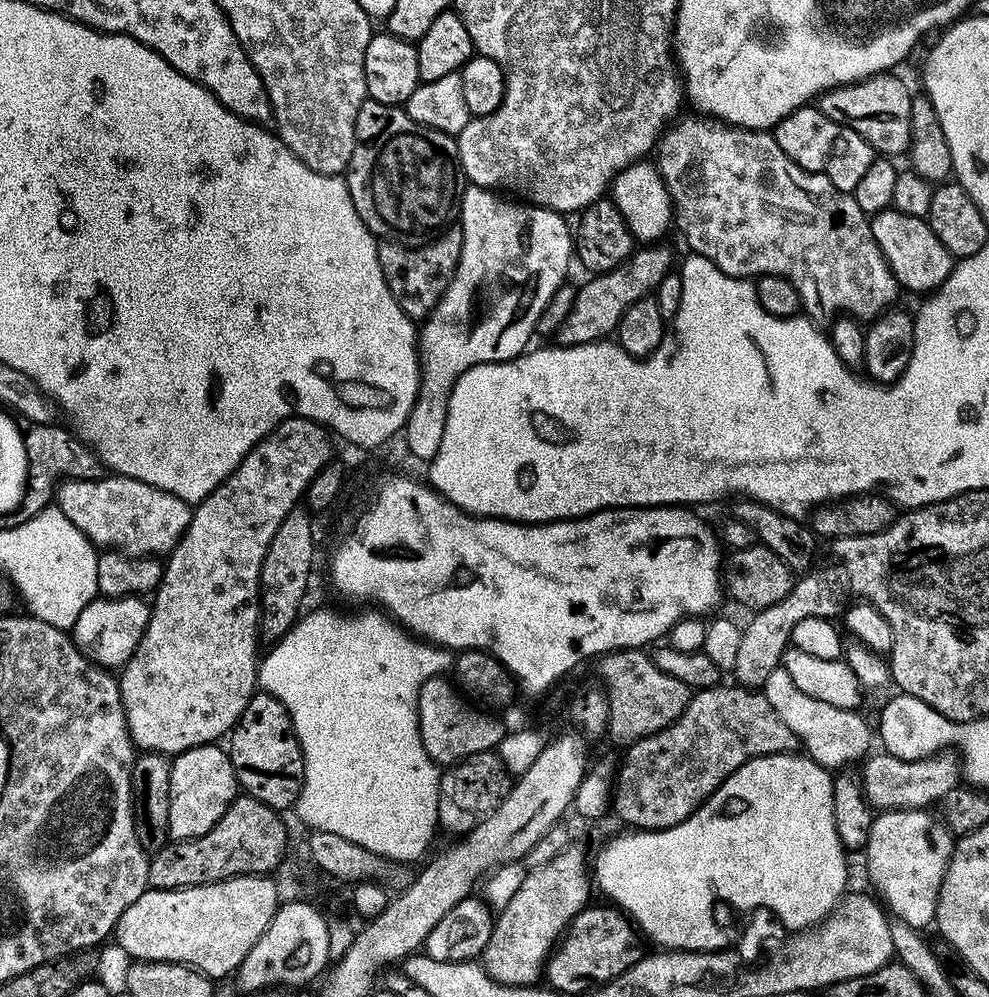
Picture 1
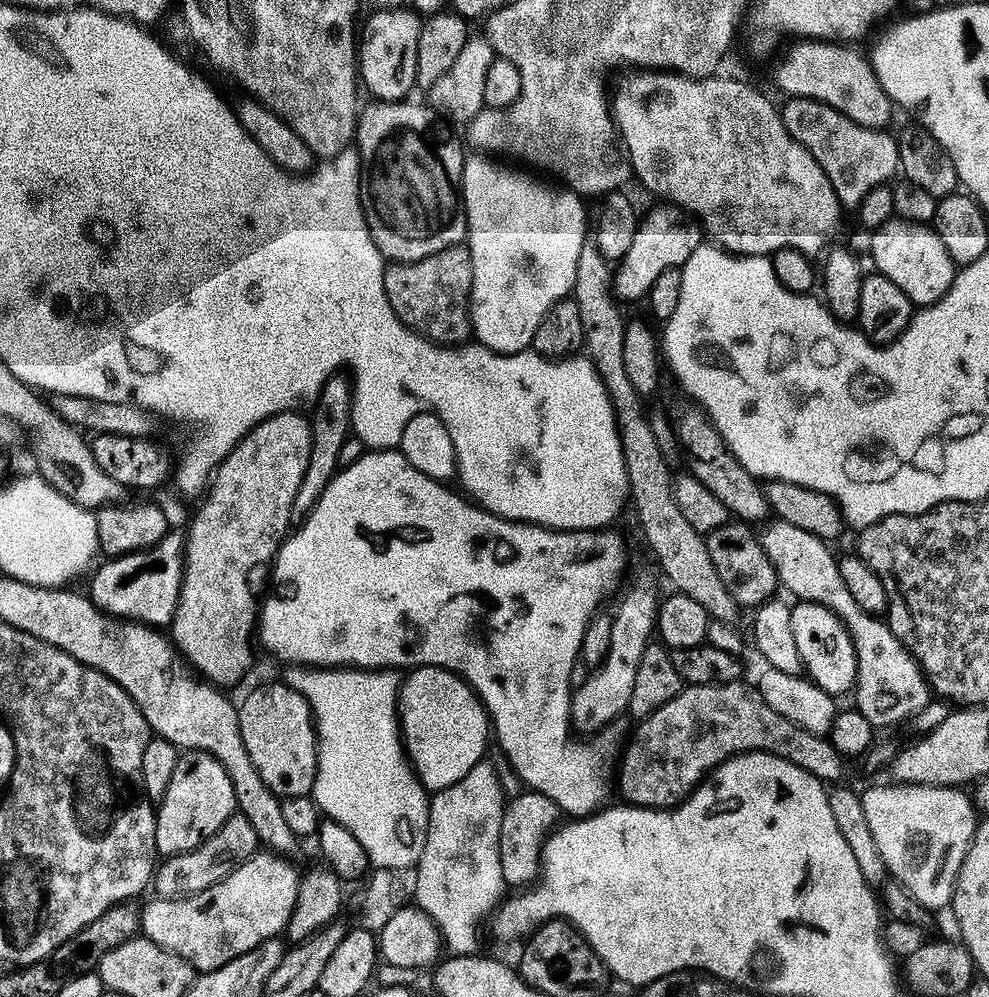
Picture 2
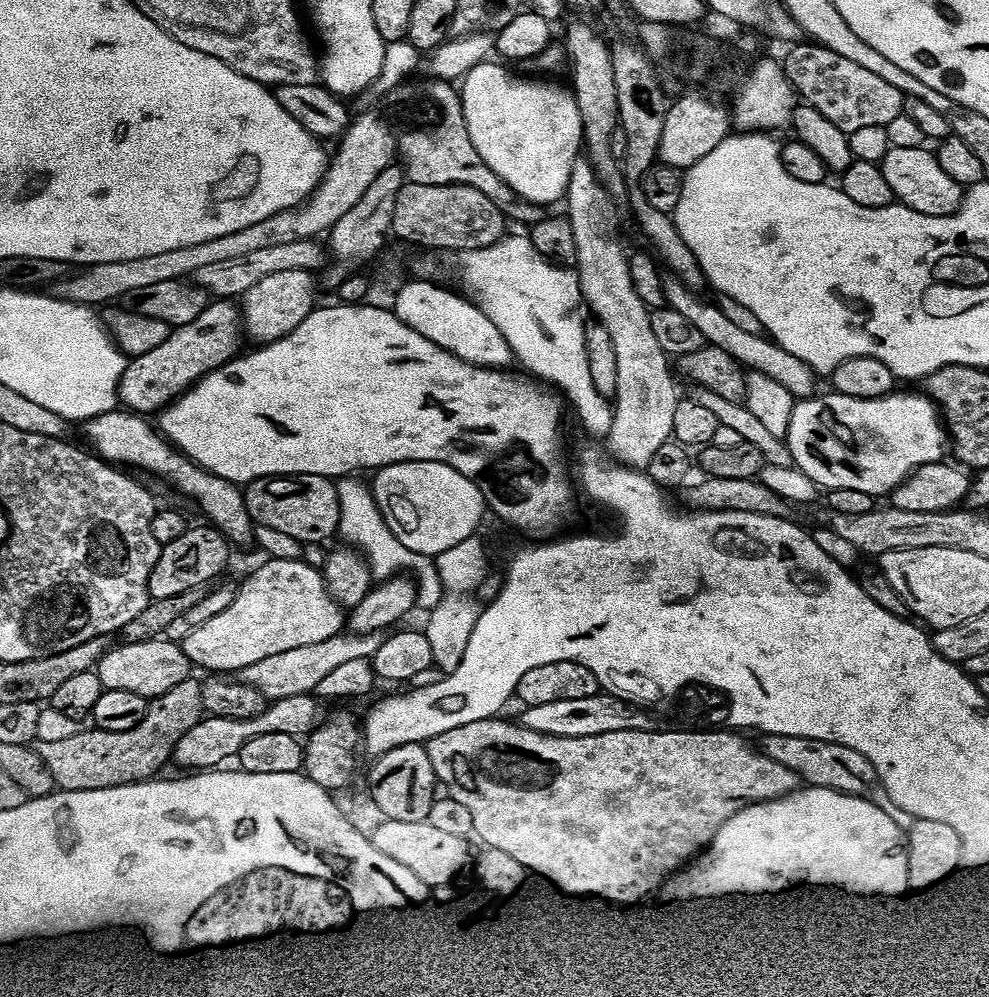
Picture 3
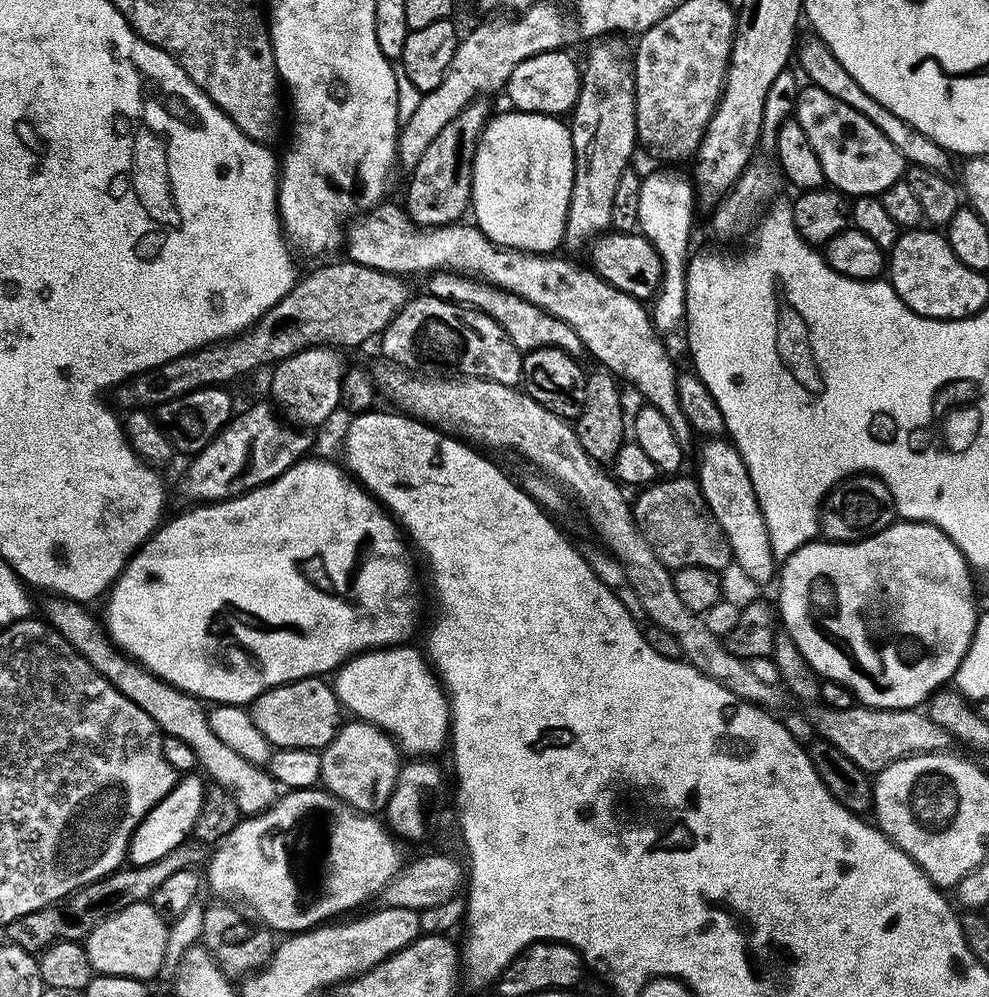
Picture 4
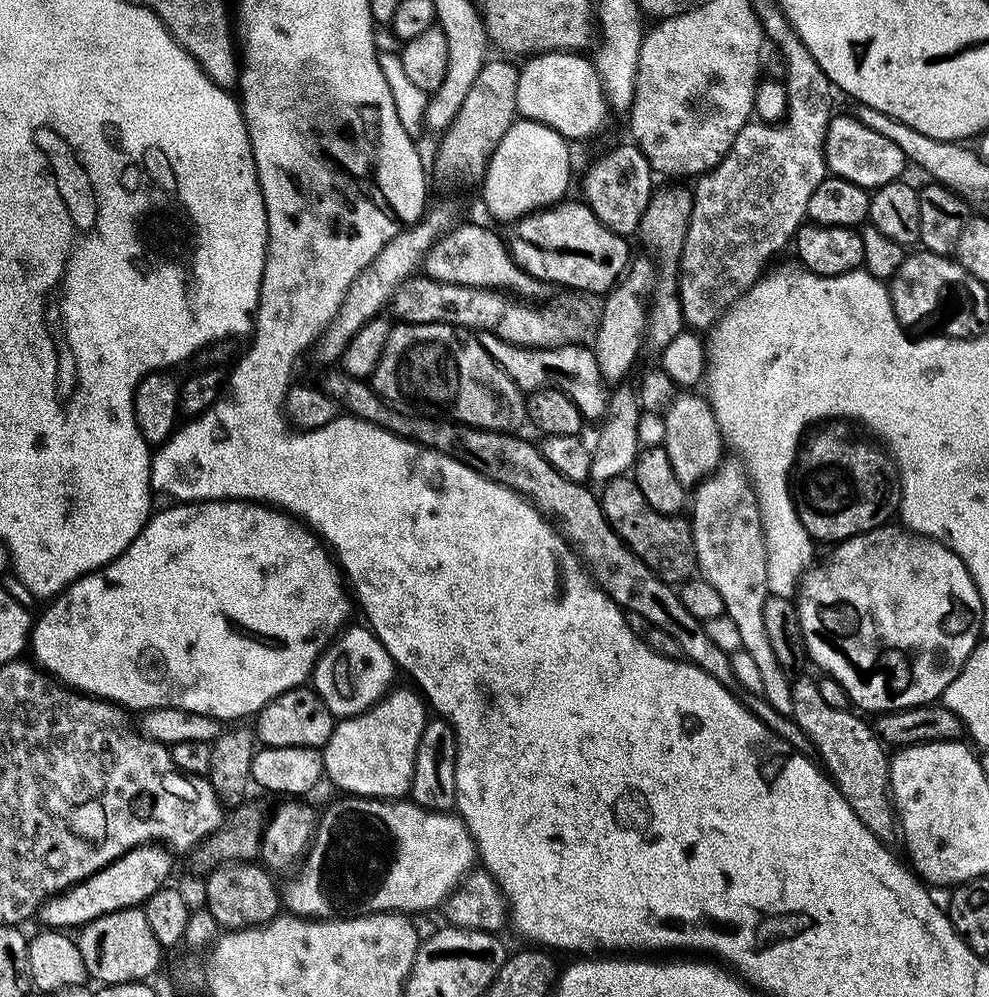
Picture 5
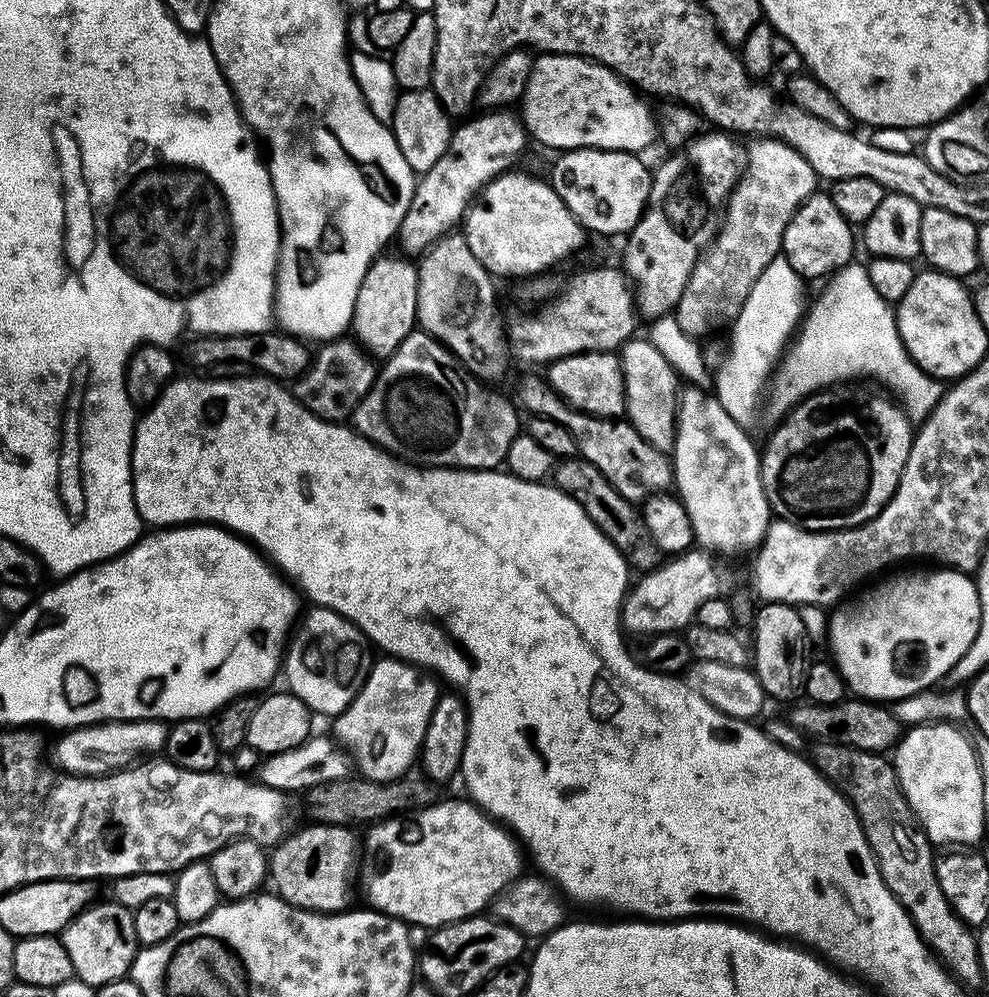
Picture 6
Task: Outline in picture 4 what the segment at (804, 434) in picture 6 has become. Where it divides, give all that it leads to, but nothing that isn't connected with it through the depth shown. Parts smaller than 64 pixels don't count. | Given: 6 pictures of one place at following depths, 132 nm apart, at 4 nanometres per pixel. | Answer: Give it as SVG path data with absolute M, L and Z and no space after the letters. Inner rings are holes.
M857 474L841 480L822 501L818 528L828 542L855 542L878 534L897 519L890 490L871 474Z

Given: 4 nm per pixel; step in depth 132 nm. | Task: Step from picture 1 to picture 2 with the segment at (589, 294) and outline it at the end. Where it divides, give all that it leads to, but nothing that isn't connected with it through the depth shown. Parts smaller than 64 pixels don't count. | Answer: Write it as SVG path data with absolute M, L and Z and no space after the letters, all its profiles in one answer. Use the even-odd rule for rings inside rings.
M667 207L656 208L648 217L640 220L634 242L618 262L612 277L612 290L617 301L643 301L664 271L683 268L686 258L690 258L690 254L694 254L694 250L702 243L701 225L683 208Z

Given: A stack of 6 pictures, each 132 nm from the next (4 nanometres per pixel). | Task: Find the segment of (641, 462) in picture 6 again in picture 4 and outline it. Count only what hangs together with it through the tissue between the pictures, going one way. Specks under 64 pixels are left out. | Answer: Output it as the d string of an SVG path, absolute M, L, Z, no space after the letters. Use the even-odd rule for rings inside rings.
M444 274L440 277L442 277L440 285L434 288L435 295L442 300L452 300L460 298L456 296L464 296L463 303L467 307L484 312L490 318L494 318L494 322L498 322L498 326L502 326L502 330L506 330L506 334L521 353L532 352L536 348L554 347L561 348L562 351L566 351L576 358L584 352L584 343L580 341L578 334L574 334L570 325L560 321L558 317L544 312L529 301L521 300L514 293L489 286L476 278L465 278L460 274Z

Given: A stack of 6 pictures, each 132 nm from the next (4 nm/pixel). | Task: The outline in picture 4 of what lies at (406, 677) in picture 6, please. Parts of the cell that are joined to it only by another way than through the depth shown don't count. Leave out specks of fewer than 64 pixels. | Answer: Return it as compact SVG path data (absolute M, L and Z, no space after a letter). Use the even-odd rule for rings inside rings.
M367 721L345 723L321 751L321 783L332 795L368 814L385 809L397 783L402 758L392 737Z

